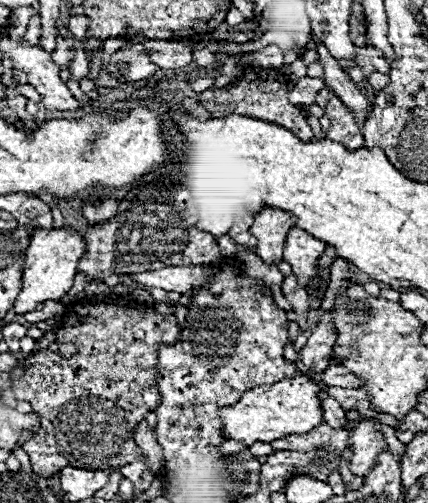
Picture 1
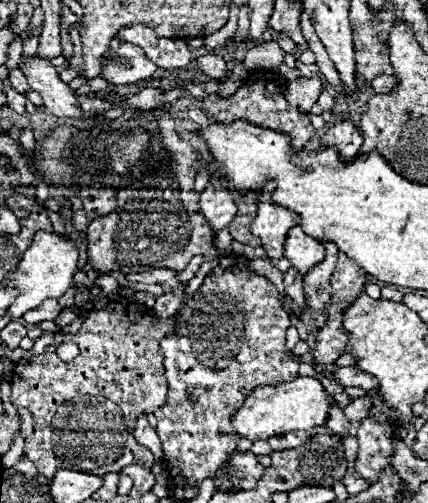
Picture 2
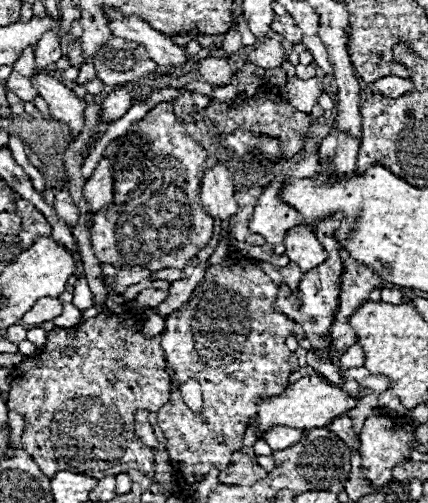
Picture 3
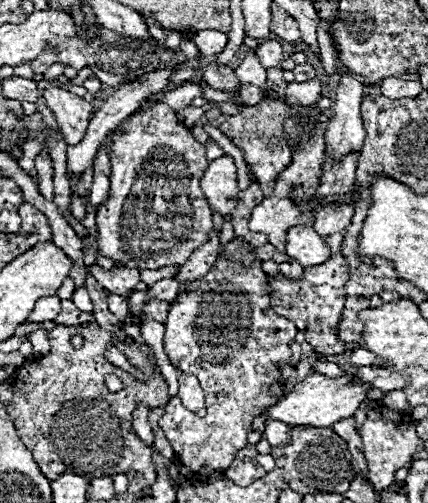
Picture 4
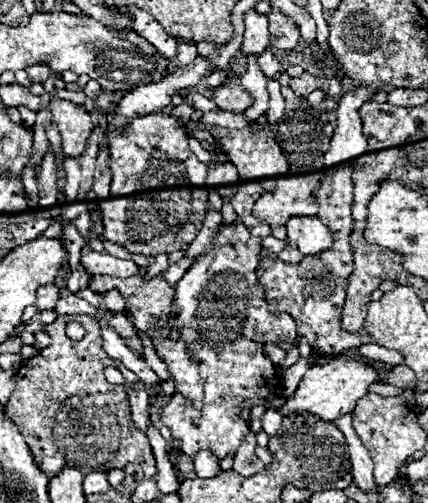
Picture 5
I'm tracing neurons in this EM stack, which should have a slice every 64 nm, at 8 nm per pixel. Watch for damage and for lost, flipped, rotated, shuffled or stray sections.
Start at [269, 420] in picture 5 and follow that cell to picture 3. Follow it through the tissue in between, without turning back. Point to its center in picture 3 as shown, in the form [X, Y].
[281, 438]

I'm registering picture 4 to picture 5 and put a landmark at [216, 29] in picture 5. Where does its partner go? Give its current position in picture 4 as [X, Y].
[215, 19]

